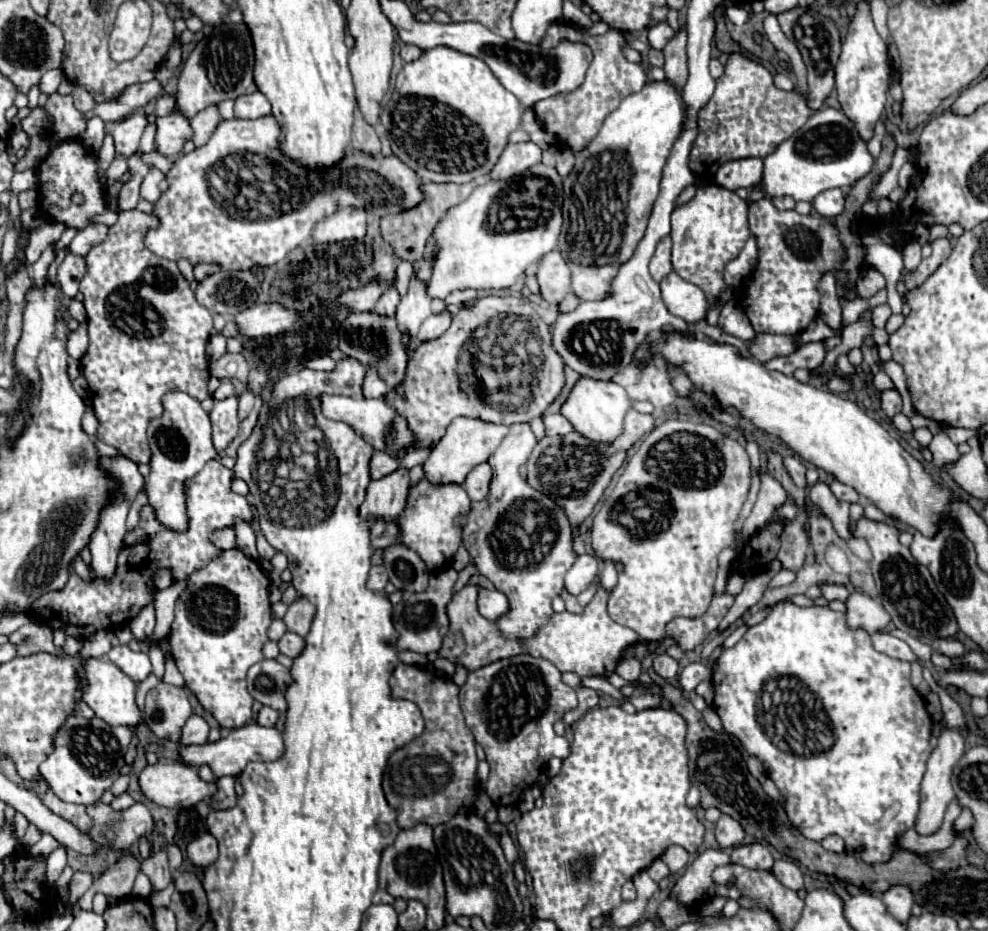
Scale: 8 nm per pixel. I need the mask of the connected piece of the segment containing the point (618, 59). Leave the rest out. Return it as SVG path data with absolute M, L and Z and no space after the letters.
M556 23L548 29L548 35L542 39L540 47L548 49L548 47L554 47L560 39L570 39L570 41L582 41L582 43L588 43L592 53L594 53L594 59L588 67L588 73L586 73L586 79L584 83L574 91L574 93L568 93L568 95L556 95L552 99L544 99L540 103L536 103L534 107L534 113L538 115L538 119L544 123L544 127L554 133L564 145L572 147L574 151L580 151L584 149L598 133L602 121L620 105L620 101L630 95L630 93L636 93L644 87L646 83L646 73L642 71L640 65L636 63L630 63L624 55L622 55L622 47L626 45L624 37L610 29L608 33L604 35L598 35L598 37L588 37L582 29L576 29L572 27L570 23Z

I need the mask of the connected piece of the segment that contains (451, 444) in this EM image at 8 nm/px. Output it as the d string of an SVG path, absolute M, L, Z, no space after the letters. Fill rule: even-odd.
M456 417L448 425L444 437L436 443L434 451L430 453L430 457L424 463L424 471L426 471L428 479L436 479L436 483L464 483L466 475L478 463L488 461L488 457L496 451L496 447L504 439L504 435L508 435L506 425L494 425L494 423L486 423L482 419L470 419L470 417Z

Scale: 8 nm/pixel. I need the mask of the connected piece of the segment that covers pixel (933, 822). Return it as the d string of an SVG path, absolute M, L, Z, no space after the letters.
M942 723L942 731L938 737L938 745L932 749L932 755L928 757L928 767L922 779L922 803L920 803L920 815L916 821L916 831L922 835L936 833L942 825L944 811L948 803L954 799L954 789L952 789L952 769L964 755L964 733L960 729L952 729L946 723Z

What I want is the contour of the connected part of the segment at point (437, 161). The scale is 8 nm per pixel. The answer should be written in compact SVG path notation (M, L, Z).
M450 47L426 49L420 59L406 63L396 77L392 99L386 105L390 113L388 139L396 157L412 167L424 181L432 183L466 183L492 171L508 143L508 135L520 127L522 105L490 71L490 67L472 55Z

